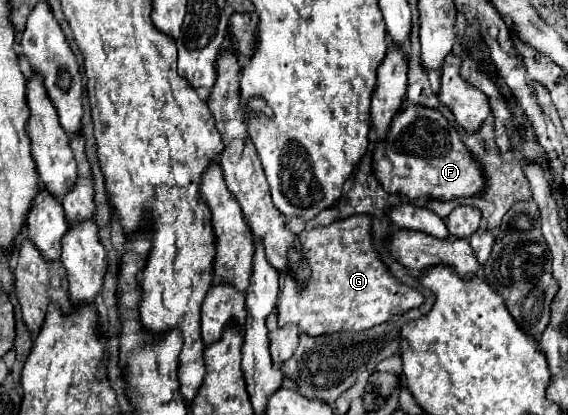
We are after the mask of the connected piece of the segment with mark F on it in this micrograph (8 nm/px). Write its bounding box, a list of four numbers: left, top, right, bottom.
[372,105,485,201]

